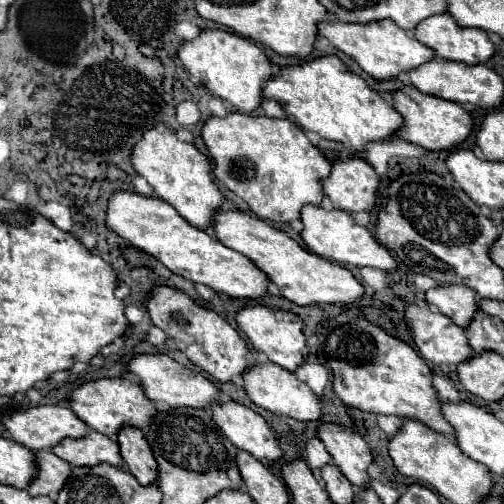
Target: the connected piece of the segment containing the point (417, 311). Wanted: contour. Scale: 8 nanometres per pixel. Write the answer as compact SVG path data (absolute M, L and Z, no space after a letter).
M409 306L405 316L413 330L413 340L427 362L437 366L461 364L473 356L465 330L447 316L419 306Z

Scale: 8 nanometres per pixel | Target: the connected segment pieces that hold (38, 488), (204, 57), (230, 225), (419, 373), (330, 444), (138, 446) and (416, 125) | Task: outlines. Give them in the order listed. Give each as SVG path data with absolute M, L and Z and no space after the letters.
M35 452L39 476L31 482L27 492L31 496L55 496L63 490L71 476L71 464L57 458L53 452Z
M203 30L199 38L185 42L177 56L191 76L203 80L207 90L221 96L243 114L251 114L259 108L263 100L263 84L273 78L267 54L251 40L225 30Z
M219 210L215 224L215 236L225 246L245 254L259 270L263 270L271 282L281 290L281 296L299 304L353 304L363 296L363 286L355 280L355 276L335 262L329 262L313 252L303 250L291 236L269 226L267 222L249 216L239 210Z
M355 318L331 332L325 352L333 374L341 376L341 382L333 382L335 394L347 406L373 414L419 420L439 434L453 436L453 426L443 418L441 402L431 384L433 370L409 344L389 336L365 318Z
M323 424L319 428L319 438L347 480L357 488L369 488L367 468L373 462L373 456L363 438L337 424Z
M123 428L117 436L121 446L121 456L127 464L127 470L143 484L151 486L157 482L157 462L153 460L153 452L143 438L139 428Z
M405 86L403 90L395 92L393 100L395 110L405 120L405 126L397 132L397 136L423 146L425 150L451 150L463 140L467 140L473 130L473 116L461 104L437 98L433 94L423 94L415 86Z

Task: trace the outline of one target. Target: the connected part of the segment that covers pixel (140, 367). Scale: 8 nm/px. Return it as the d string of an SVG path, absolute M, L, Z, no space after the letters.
M139 354L129 362L129 370L141 378L141 386L149 400L155 404L167 404L169 408L207 408L211 404L219 404L219 388L207 380L203 374L195 374L193 370L177 364L165 354Z

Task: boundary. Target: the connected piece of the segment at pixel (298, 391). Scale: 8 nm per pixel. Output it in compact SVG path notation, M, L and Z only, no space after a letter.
M273 362L253 366L251 370L243 374L243 382L245 382L245 392L251 398L251 402L277 416L287 416L287 418L305 420L305 422L315 422L323 416L321 398L305 382L301 382L295 374L291 374L289 370L281 366L275 366Z

